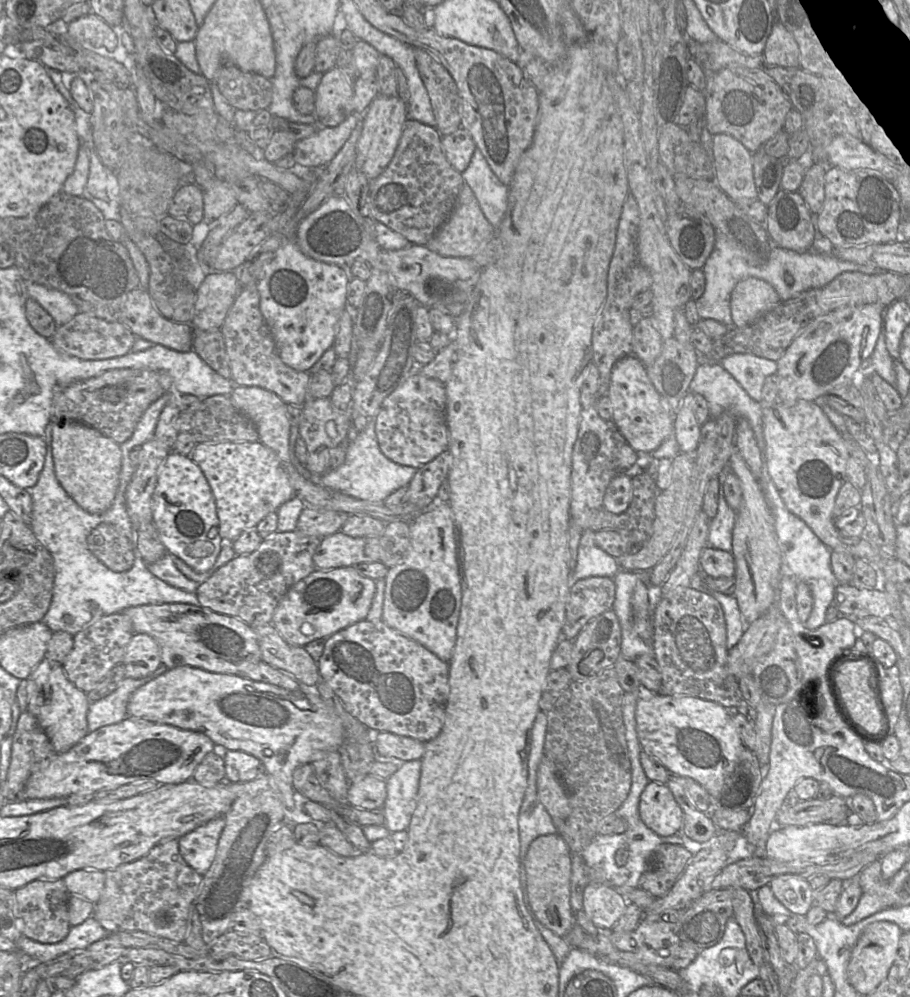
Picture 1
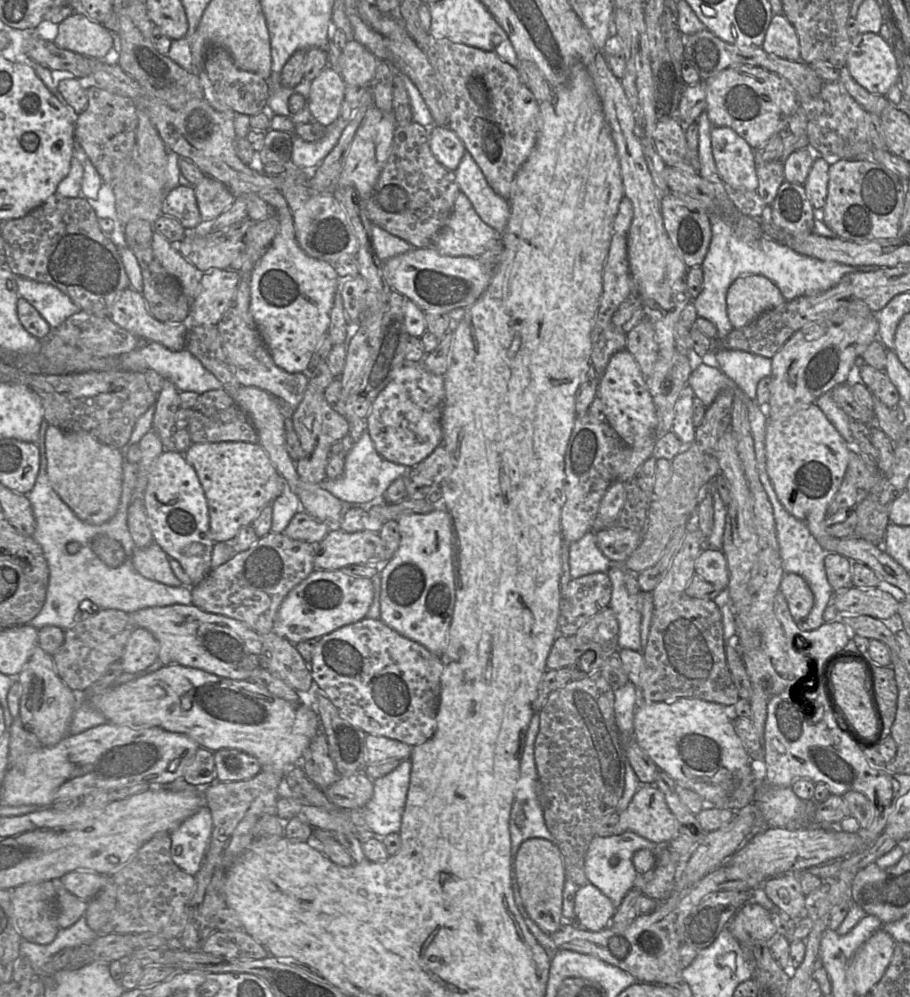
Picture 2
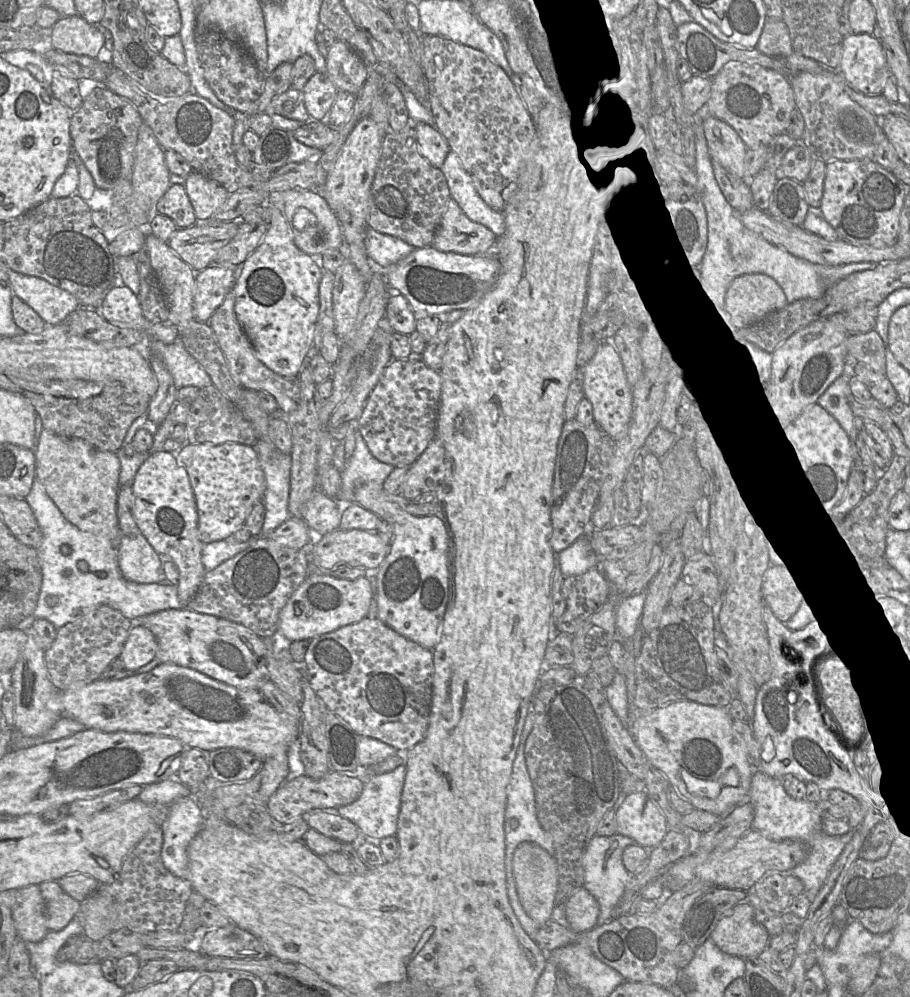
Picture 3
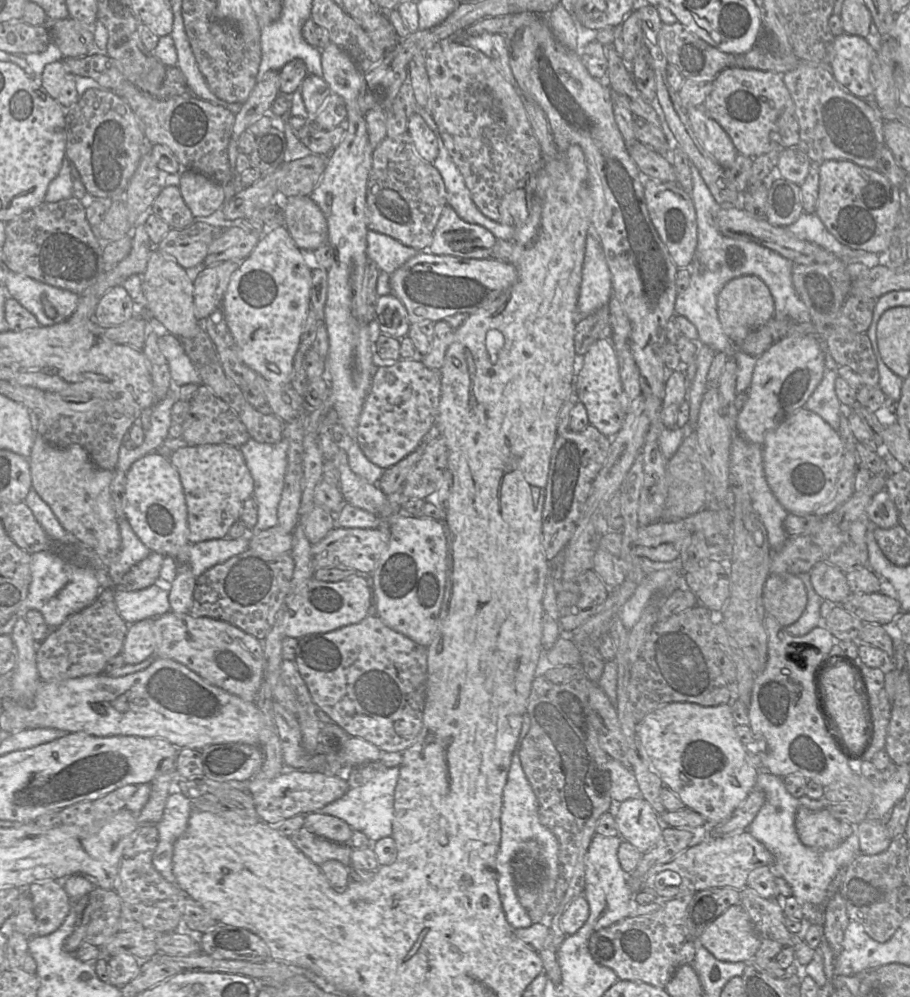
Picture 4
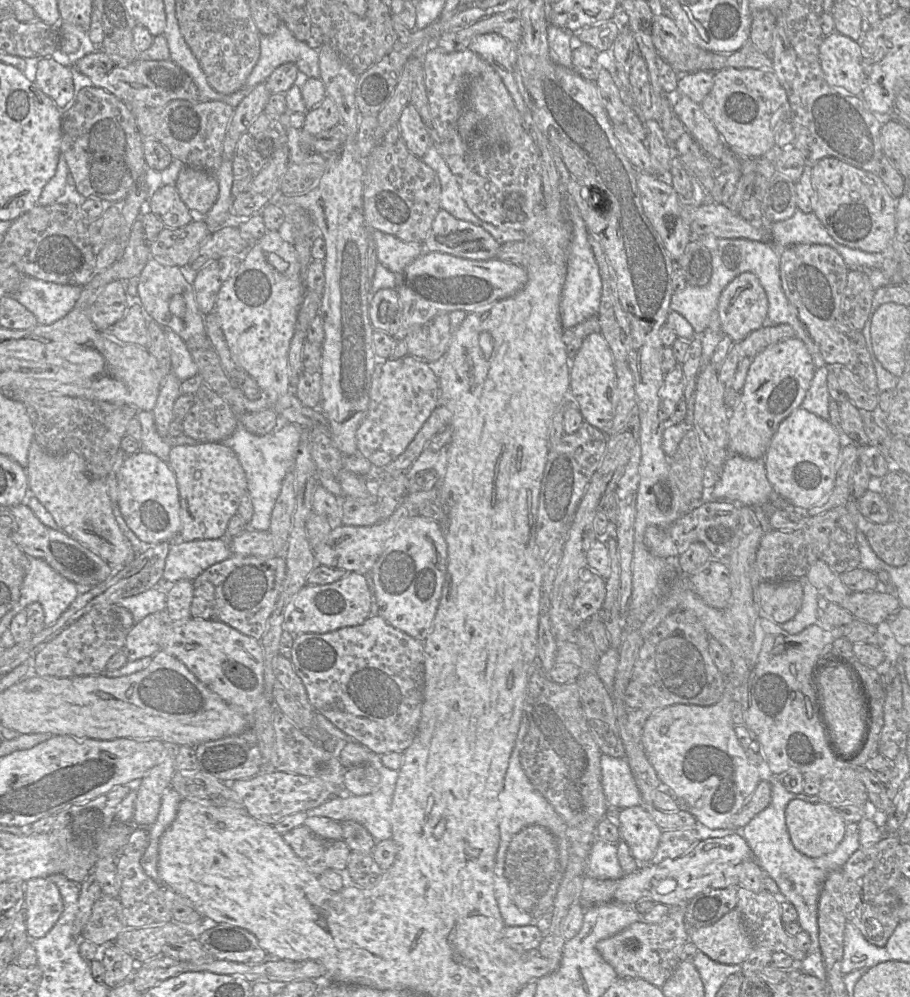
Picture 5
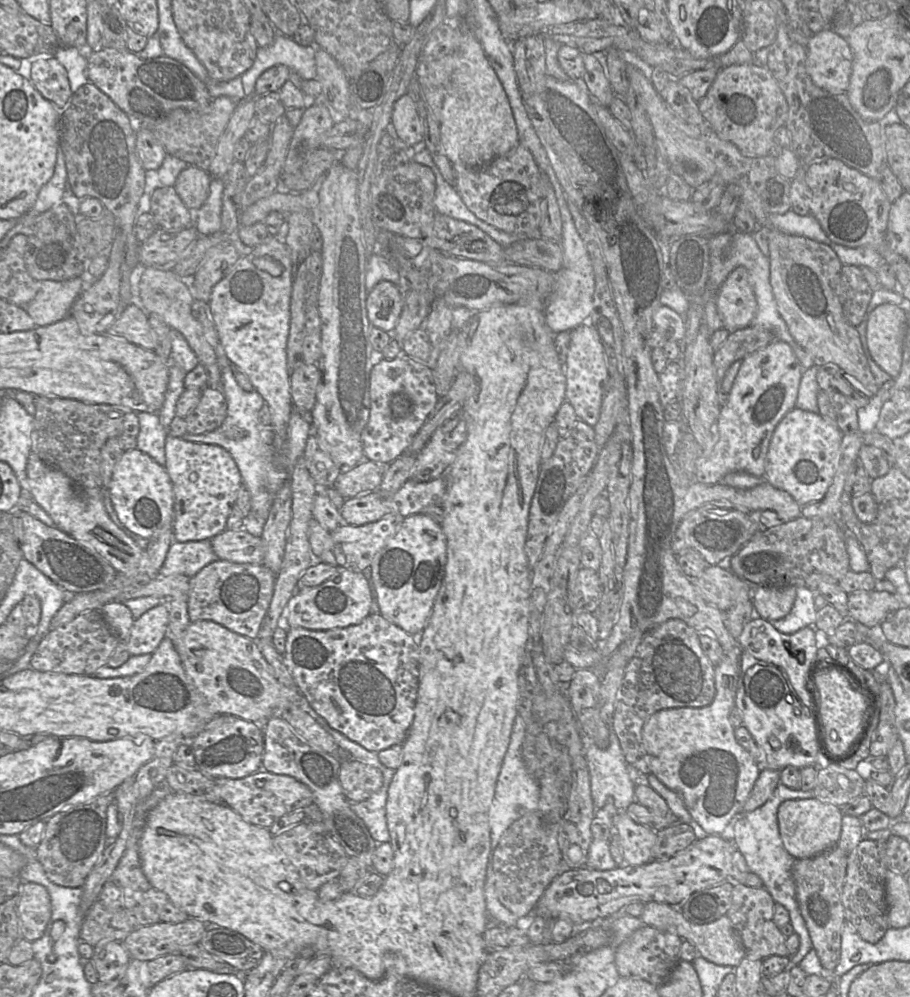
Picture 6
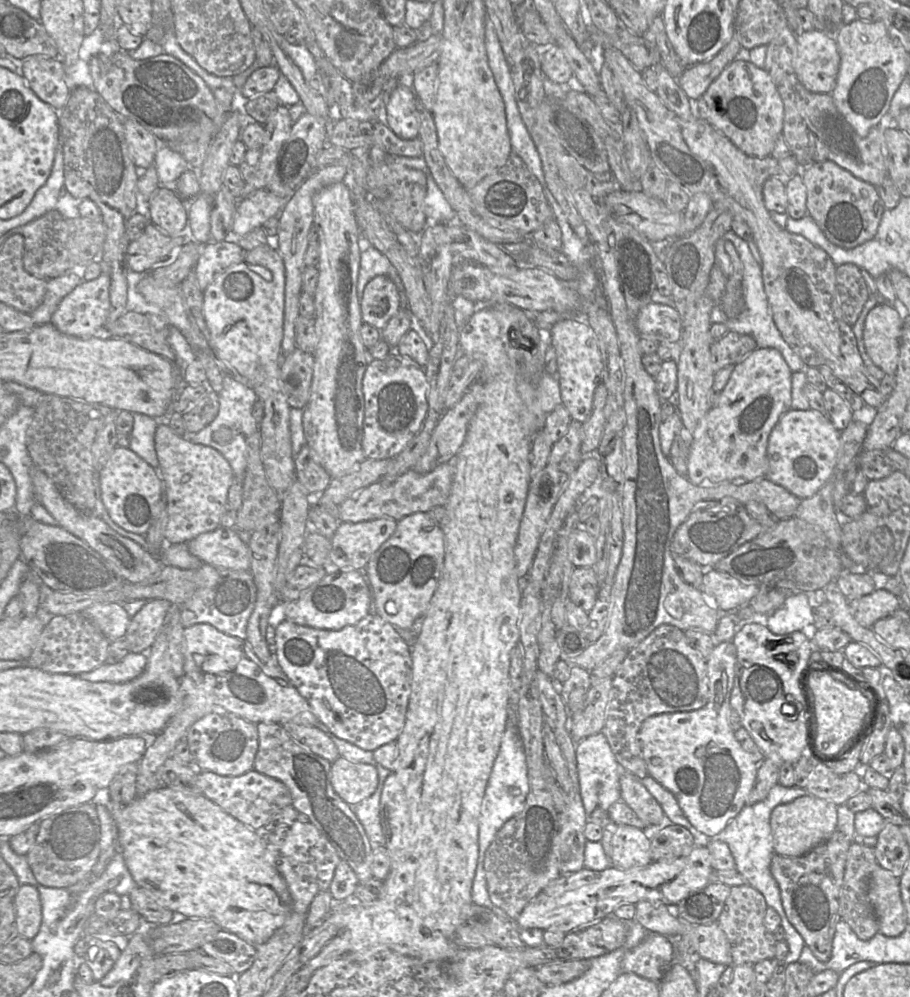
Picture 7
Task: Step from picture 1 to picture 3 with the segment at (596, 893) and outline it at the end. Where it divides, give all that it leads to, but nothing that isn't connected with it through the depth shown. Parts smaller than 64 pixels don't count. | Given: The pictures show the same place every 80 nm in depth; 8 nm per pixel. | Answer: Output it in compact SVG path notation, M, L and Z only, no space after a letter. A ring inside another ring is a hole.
M584 887L571 894L566 902L565 918L569 927L576 933L584 933L595 928L598 915L598 902Z

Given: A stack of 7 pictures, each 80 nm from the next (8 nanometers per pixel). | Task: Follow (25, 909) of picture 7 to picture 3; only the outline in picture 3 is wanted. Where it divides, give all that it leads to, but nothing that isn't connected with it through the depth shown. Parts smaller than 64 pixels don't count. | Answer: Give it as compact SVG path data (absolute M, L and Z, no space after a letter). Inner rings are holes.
M57 881L44 882L39 888L46 905L48 930L64 929L76 916L81 904L69 896Z

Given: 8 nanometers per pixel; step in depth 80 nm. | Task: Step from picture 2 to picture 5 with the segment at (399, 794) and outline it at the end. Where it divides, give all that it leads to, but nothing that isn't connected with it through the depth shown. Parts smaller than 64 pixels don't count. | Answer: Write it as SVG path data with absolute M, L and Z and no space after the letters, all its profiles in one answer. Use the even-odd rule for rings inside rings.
M370 753L369 764L371 764L380 775L380 783L374 791L362 796L351 795L341 791L338 795L332 796L325 803L305 811L305 813L307 813L308 816L327 817L338 822L353 820L365 827L376 842L390 839L392 837L390 808L398 777L398 770L391 770L385 767L381 763L380 755L375 753Z

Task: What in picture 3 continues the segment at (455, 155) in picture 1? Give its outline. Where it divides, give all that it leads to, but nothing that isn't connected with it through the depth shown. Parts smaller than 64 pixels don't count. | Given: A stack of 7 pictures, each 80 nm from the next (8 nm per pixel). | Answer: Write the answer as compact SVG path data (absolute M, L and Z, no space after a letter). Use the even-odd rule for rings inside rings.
M425 123L414 125L420 154L434 167L440 168L451 151L446 138L438 131Z

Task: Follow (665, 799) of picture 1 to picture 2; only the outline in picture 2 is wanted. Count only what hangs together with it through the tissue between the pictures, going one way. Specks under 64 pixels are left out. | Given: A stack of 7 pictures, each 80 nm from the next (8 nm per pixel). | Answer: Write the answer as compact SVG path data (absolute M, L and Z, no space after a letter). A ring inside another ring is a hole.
M654 784L641 785L628 807L619 813L615 834L627 831L654 843L670 841L680 835L663 792Z

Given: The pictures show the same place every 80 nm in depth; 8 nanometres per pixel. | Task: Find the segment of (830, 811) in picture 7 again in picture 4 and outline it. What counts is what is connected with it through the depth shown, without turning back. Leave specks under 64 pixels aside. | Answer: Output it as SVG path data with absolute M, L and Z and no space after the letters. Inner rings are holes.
M798 808L795 827L801 842L811 848L833 849L854 831L855 826L837 818L828 809Z

